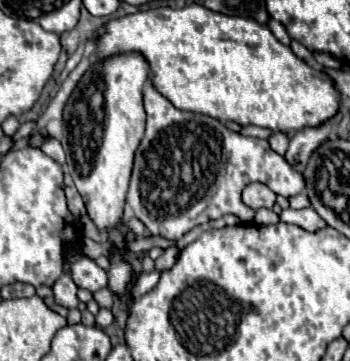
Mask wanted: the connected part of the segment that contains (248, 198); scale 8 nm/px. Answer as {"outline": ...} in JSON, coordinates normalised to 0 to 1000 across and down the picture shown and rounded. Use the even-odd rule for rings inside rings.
{"outline":[[[709,510],[709,521],[691,532],[691,554],[726,582],[777,576],[789,565],[789,537],[754,510]]]}

